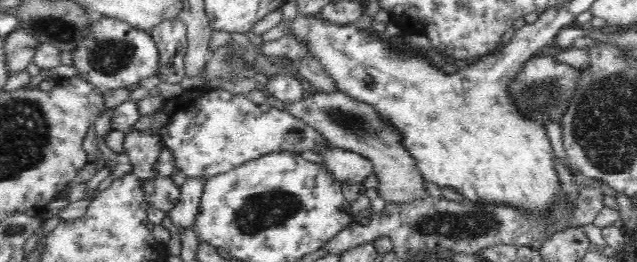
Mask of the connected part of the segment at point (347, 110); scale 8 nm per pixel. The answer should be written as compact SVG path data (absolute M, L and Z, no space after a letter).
M339 90L317 92L301 98L285 108L290 115L315 128L331 146L365 156L373 164L379 183L375 190L385 203L407 203L428 195L426 181L417 169L415 158L401 142L401 132L381 118L375 107L362 103Z

